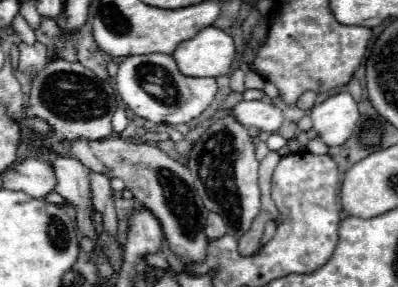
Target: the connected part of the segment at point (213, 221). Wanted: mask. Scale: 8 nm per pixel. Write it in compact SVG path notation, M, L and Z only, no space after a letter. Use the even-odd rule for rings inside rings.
M209 212L205 232L207 232L207 238L209 238L209 240L213 240L213 238L221 238L221 236L225 234L225 220L223 220L219 214Z

